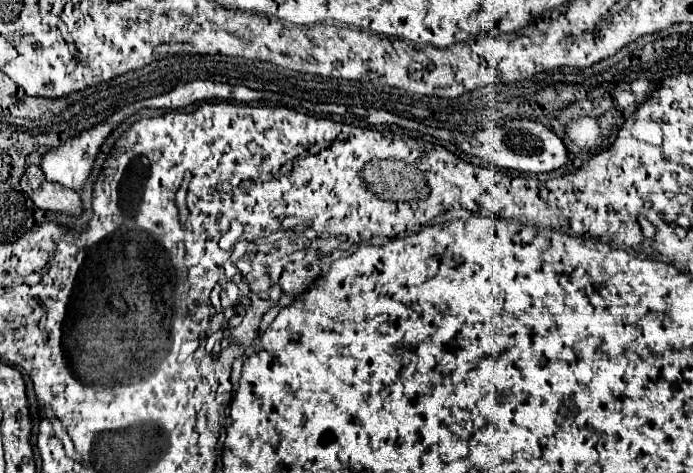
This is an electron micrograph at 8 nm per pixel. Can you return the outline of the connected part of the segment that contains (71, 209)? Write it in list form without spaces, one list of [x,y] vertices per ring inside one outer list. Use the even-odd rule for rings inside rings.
[[[37,166],[27,168],[21,188],[35,202],[35,206],[43,208],[45,212],[65,214],[71,218],[79,218],[83,214],[83,202],[79,194],[71,188],[45,180],[43,170]]]

